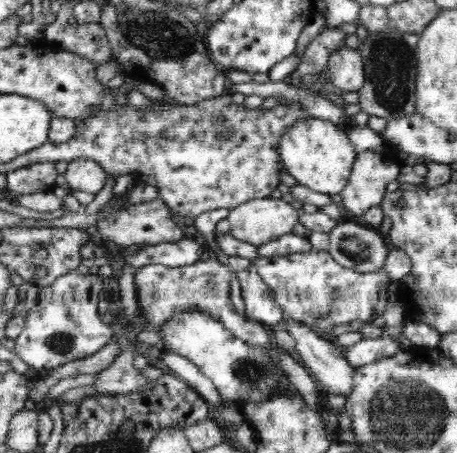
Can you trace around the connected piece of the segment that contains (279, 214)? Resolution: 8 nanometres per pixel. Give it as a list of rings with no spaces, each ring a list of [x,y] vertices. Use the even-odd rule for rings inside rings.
[[[268,197],[239,205],[227,219],[234,238],[258,246],[292,233],[299,213],[288,202]]]

